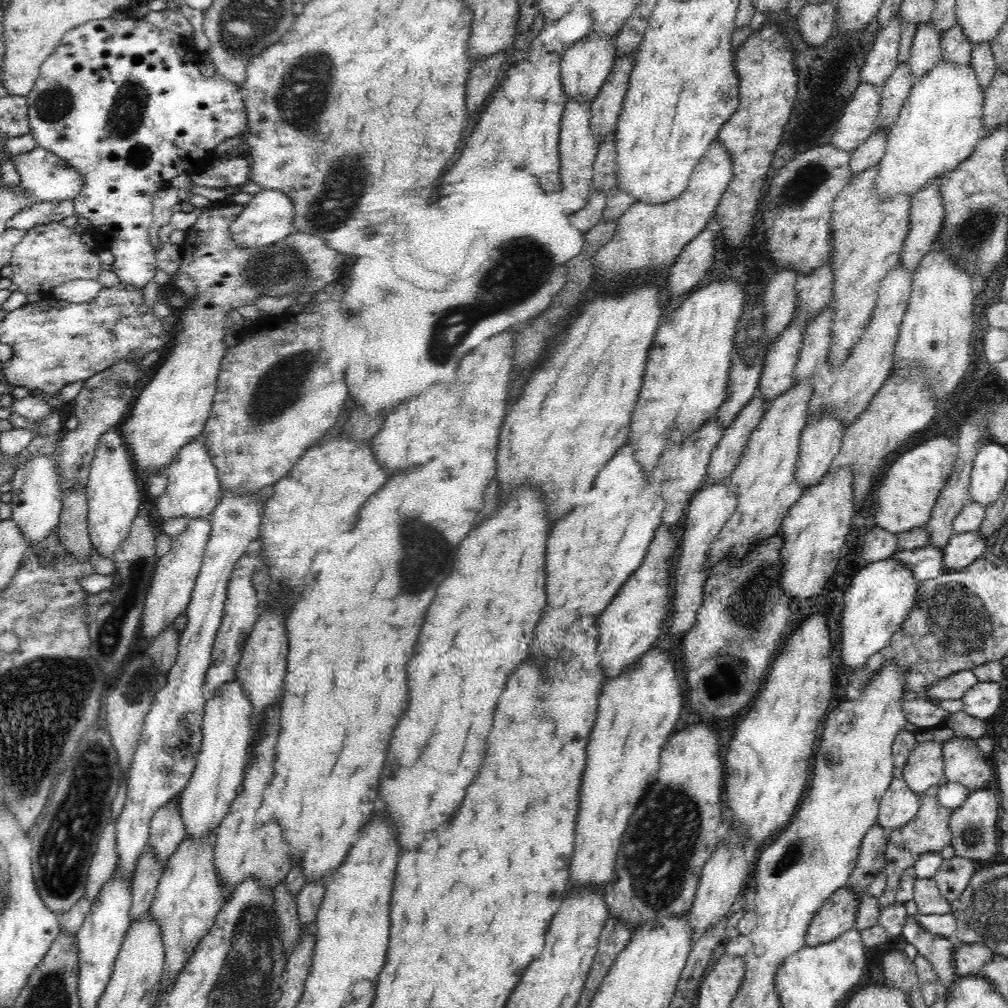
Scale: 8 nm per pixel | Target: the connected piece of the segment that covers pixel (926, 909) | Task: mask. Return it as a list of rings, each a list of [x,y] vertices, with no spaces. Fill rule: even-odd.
[[[933,878],[915,880],[913,900],[919,914],[953,914],[951,903],[942,896]]]

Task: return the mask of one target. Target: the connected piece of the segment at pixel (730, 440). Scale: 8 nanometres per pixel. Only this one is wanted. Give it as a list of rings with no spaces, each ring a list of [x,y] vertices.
[[[756,389],[754,396],[738,412],[732,424],[723,430],[722,438],[716,444],[716,449],[711,452],[710,466],[704,483],[711,485],[728,481],[748,446],[750,433],[764,416],[764,406],[762,393],[760,389]]]

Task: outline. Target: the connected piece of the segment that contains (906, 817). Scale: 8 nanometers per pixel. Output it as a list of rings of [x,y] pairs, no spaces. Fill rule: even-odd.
[[[893,778],[880,799],[877,824],[891,831],[912,820],[920,808],[920,796],[903,779]]]

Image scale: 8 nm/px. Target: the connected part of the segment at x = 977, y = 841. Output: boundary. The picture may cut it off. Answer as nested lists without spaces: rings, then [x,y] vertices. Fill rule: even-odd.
[[[980,789],[978,792],[971,792],[968,798],[952,811],[948,826],[956,856],[980,862],[988,862],[994,858],[994,854],[998,852],[998,840],[1001,839],[998,834],[994,834],[998,824],[999,806],[998,796],[994,792]]]

